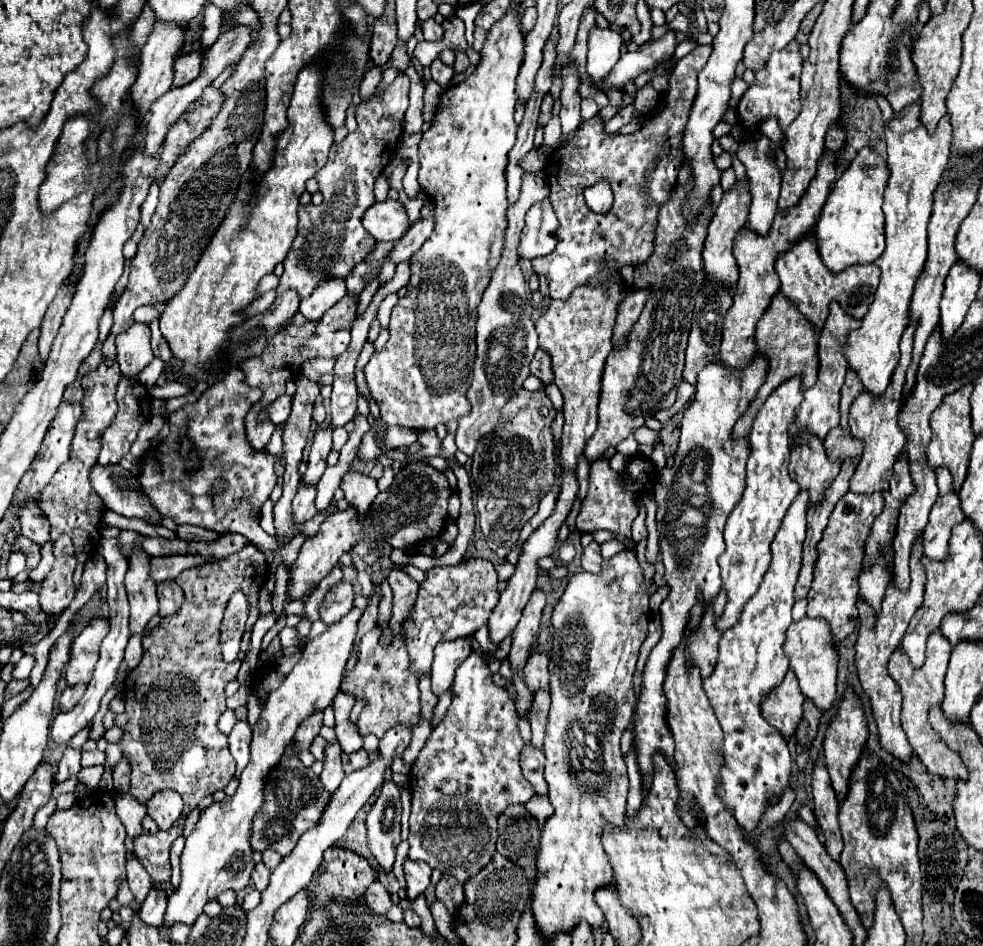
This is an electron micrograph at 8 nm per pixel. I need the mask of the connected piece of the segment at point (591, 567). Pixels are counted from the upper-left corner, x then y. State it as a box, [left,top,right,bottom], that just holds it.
[581,541,603,573]

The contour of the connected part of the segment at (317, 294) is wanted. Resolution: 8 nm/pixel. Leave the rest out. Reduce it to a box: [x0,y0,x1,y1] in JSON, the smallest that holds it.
[299,281,347,321]

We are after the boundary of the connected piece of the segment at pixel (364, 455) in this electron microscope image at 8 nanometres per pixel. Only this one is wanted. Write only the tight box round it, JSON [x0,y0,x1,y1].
[359,433,383,461]

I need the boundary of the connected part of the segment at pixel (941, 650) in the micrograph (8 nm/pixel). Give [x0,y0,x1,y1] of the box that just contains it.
[889,629,967,779]

